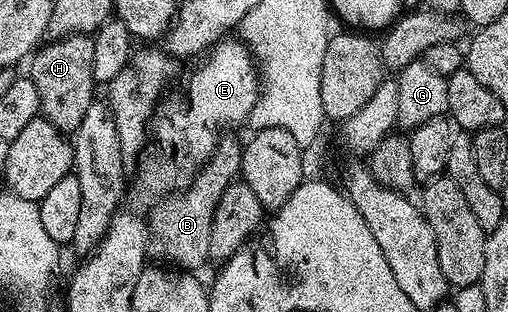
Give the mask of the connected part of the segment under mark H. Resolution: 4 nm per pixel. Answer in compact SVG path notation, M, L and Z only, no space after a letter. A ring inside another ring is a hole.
M77 33L75 35L63 36L52 39L38 47L28 61L29 79L39 91L40 115L56 129L66 134L76 133L79 124L90 106L95 102L93 88L96 87L94 78L94 56L95 46L93 36L88 33Z

